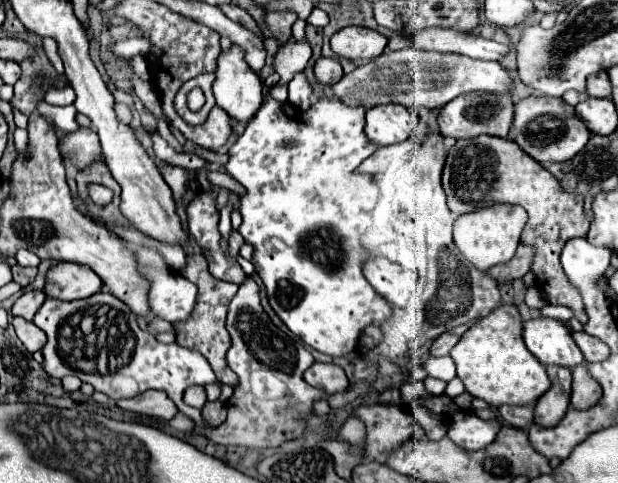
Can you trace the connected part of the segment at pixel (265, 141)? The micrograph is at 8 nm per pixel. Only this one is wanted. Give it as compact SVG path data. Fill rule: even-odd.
M320 99L316 101L308 111L300 111L298 107L290 105L290 103L278 103L278 101L268 101L260 107L260 111L256 113L256 117L248 123L246 131L242 133L242 137L230 147L228 155L230 161L226 163L226 171L228 175L232 175L236 181L240 181L246 187L246 195L240 199L240 215L242 215L242 225L240 225L240 235L252 243L254 247L254 255L252 255L252 265L256 269L256 273L260 275L264 287L266 287L266 295L268 295L268 303L274 309L274 313L284 321L284 325L298 335L306 345L310 345L312 349L330 355L330 357L342 357L350 351L356 349L358 339L364 331L366 325L370 323L384 323L386 317L390 317L390 307L388 303L370 287L370 283L364 279L362 275L362 261L366 259L366 251L362 249L358 237L362 227L370 223L370 219L378 219L380 221L380 213L368 213L368 211L378 211L380 207L380 187L372 181L370 175L356 175L356 167L370 157L376 151L376 143L372 143L366 133L364 133L364 107L350 107L340 99Z

